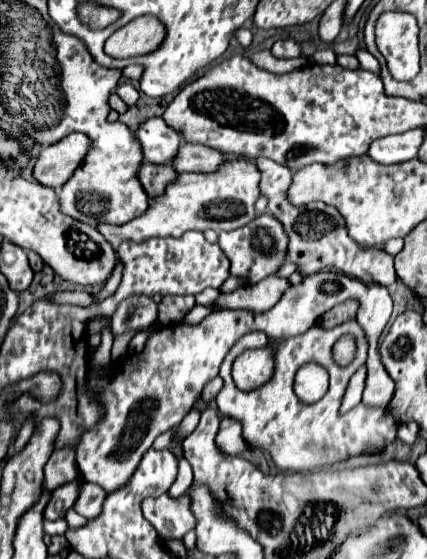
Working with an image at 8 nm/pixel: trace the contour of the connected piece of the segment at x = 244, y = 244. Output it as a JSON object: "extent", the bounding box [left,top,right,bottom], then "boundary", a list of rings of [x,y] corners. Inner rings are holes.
{"extent":[217,214,287,284],"boundary":[[[271,214],[257,216],[253,222],[249,222],[247,226],[243,226],[239,230],[221,232],[217,244],[231,260],[231,274],[247,278],[249,284],[255,284],[255,282],[275,274],[287,256],[287,236],[285,236],[281,224]]]}

